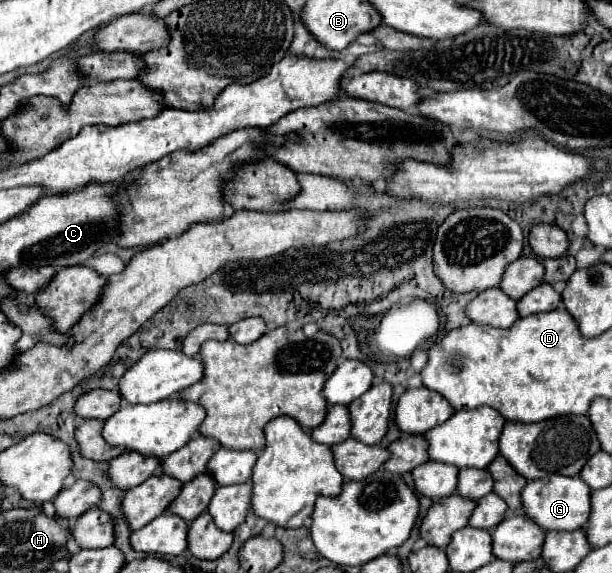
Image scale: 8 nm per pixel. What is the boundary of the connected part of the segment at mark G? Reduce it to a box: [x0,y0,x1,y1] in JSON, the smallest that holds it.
[522,476,590,532]

